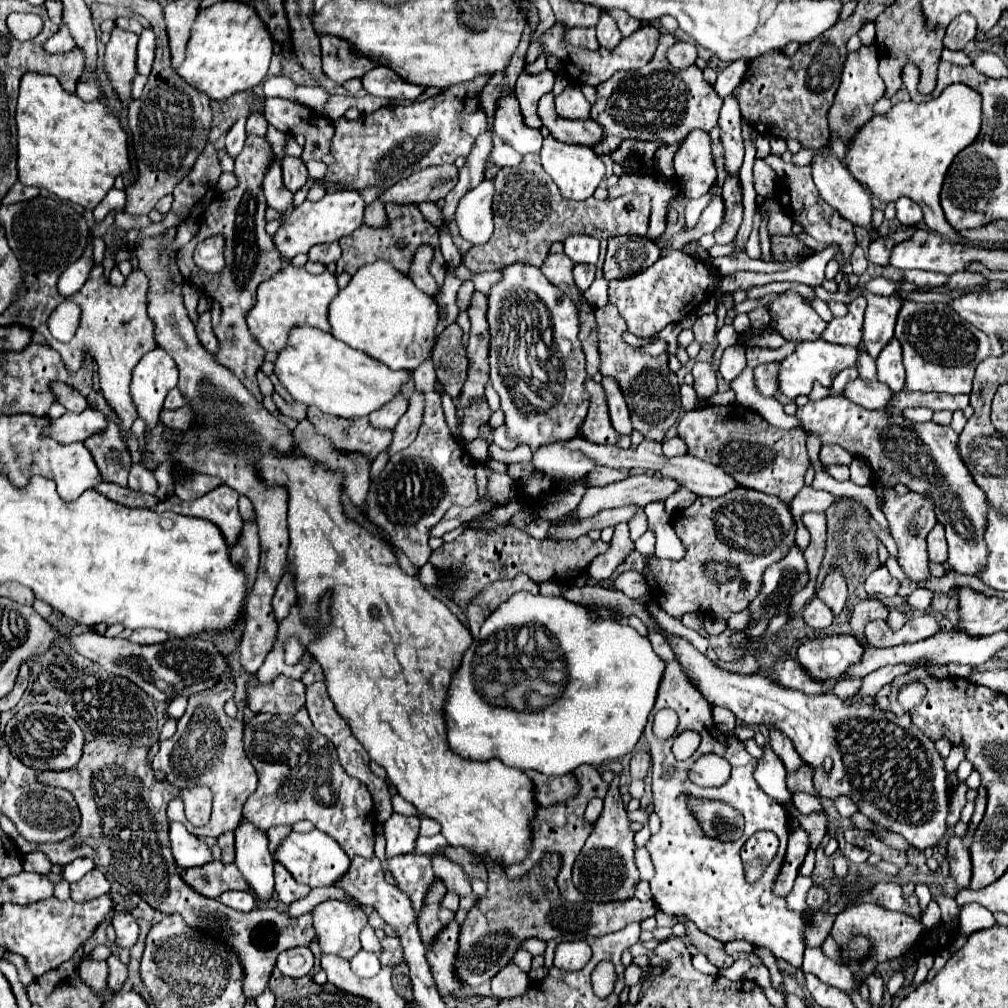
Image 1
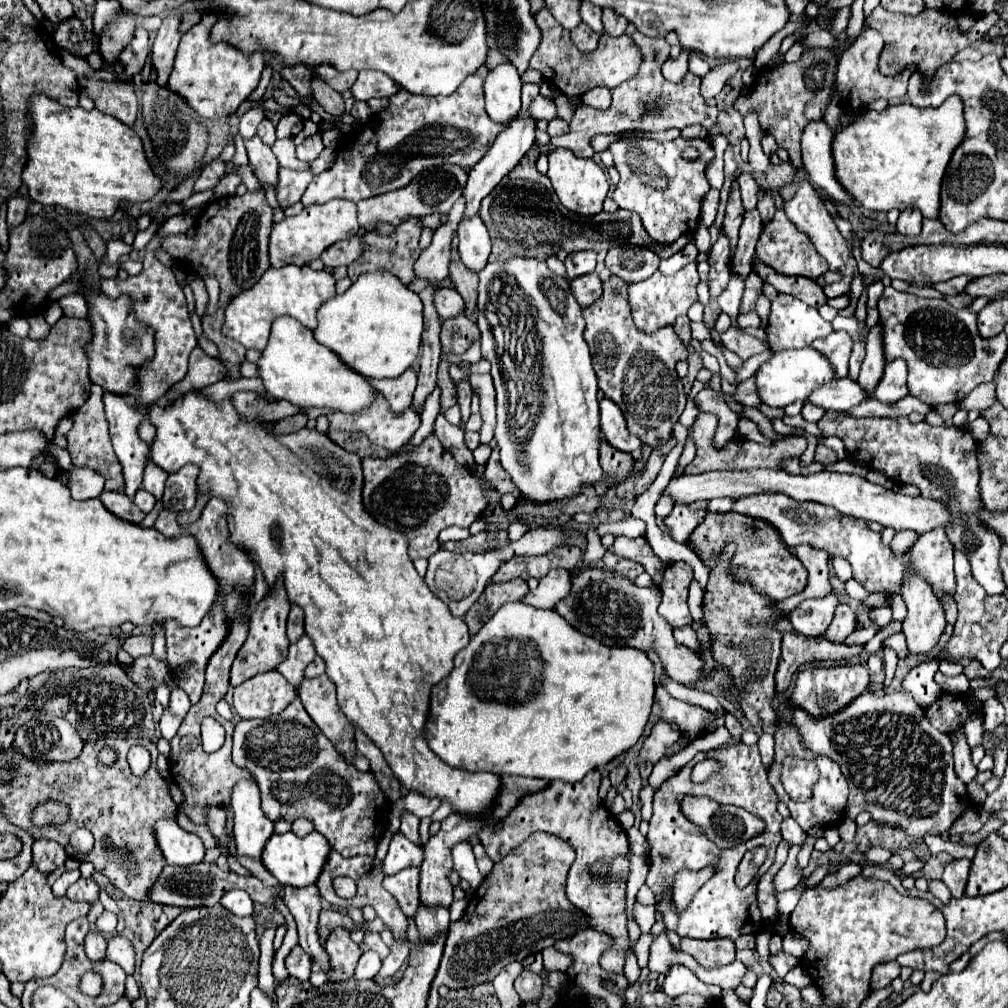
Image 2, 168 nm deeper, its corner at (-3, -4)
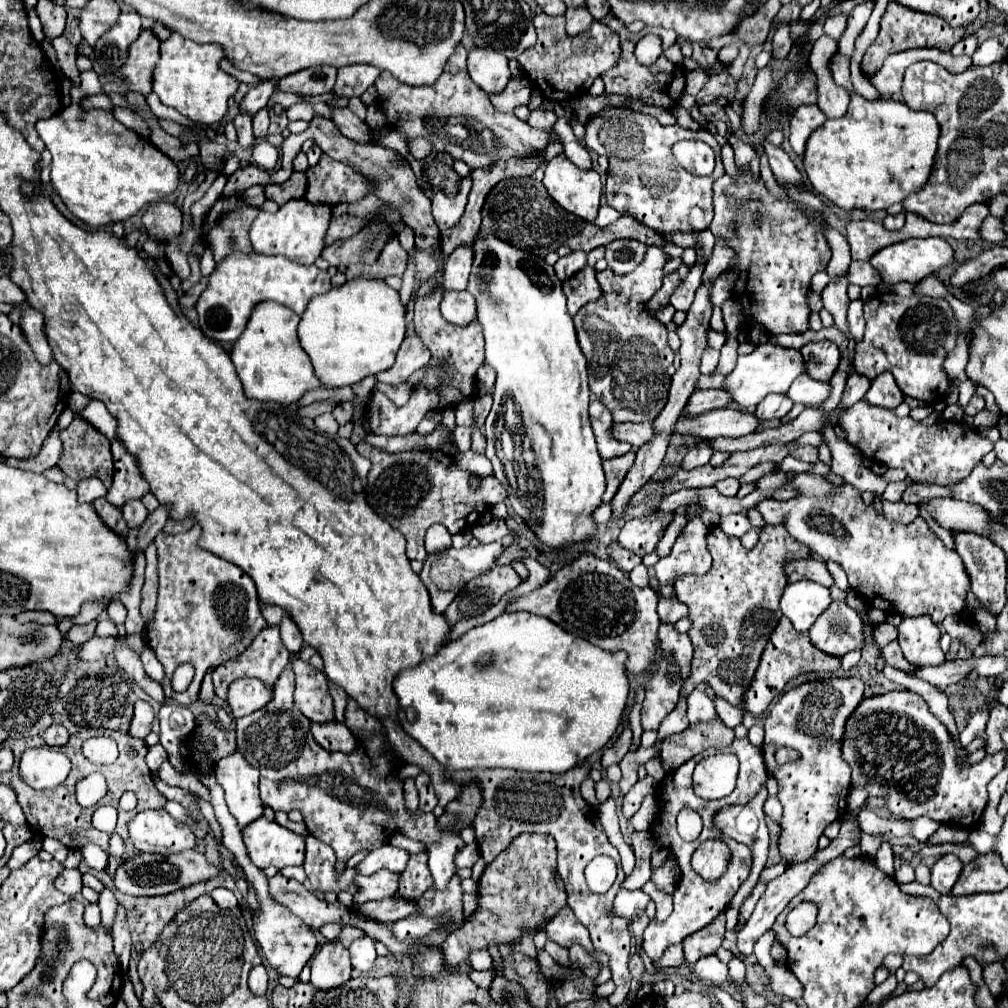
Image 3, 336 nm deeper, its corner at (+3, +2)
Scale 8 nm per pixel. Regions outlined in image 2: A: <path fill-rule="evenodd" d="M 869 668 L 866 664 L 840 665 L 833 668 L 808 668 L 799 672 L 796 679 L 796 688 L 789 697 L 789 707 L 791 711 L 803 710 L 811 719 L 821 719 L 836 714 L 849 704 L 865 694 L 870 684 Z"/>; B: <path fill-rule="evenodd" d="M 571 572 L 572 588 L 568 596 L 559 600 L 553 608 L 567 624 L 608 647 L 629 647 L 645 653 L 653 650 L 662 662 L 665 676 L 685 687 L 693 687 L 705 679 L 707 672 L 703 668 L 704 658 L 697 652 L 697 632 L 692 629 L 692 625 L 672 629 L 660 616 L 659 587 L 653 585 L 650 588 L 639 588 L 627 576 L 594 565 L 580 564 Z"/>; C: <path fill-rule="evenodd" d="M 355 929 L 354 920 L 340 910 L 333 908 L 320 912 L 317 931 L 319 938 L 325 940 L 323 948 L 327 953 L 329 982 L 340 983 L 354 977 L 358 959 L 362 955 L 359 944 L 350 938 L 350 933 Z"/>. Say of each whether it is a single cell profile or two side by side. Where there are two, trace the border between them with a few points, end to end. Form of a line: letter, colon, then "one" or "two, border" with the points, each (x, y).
A: one
B: two, border (673, 629), (672, 635), (679, 643), (696, 651)
C: two, border (350, 932), (343, 928), (335, 928), (325, 940)

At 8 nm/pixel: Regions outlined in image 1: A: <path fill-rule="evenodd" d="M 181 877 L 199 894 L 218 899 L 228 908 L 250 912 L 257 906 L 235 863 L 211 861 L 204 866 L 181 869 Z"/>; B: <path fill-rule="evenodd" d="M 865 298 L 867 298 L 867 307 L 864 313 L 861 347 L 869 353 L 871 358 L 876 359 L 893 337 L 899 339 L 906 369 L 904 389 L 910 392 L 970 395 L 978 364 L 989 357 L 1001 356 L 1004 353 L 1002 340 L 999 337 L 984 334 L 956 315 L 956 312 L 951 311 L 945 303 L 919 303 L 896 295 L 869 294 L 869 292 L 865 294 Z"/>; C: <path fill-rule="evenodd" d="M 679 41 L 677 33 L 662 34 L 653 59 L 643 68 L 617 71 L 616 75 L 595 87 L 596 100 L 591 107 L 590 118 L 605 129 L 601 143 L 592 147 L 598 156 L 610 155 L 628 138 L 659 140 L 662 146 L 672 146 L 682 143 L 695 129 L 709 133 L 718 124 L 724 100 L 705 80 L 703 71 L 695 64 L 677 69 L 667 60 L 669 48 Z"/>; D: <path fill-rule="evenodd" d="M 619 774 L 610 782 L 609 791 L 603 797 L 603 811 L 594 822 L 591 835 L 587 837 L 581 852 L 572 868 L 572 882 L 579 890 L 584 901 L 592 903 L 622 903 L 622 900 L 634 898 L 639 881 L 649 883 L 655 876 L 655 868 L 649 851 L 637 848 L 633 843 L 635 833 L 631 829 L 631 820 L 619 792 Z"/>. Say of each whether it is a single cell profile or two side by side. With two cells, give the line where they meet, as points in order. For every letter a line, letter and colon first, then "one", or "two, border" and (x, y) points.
A: two, border (249, 891), (227, 890), (217, 898)
B: two, border (902, 299), (901, 309), (896, 316), (893, 330), (894, 336)
C: one
D: two, border (636, 847), (633, 850), (633, 860), (640, 880)

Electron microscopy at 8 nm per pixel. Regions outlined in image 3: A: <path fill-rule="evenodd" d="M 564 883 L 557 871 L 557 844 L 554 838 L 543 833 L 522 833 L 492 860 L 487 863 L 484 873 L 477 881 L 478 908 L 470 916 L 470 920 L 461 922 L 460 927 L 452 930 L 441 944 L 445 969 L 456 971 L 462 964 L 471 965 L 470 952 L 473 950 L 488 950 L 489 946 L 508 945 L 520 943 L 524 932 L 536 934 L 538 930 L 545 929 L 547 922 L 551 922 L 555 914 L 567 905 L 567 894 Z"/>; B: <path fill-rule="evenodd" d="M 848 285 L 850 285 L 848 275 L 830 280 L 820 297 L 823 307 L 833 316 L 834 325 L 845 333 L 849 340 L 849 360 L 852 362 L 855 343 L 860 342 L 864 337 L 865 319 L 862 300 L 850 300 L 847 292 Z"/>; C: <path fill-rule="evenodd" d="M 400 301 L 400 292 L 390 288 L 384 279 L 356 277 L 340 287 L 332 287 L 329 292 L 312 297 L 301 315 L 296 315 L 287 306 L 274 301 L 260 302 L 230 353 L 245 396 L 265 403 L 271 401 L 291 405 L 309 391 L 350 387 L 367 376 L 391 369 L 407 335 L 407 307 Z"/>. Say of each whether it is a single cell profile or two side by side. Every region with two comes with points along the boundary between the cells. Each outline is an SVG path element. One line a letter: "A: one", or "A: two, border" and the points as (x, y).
A: one
B: two, border (850, 300), (846, 310), (846, 324), (847, 330), (855, 342)
C: two, border (301, 315), (296, 328), (297, 338), (309, 357), (315, 375), (323, 387)

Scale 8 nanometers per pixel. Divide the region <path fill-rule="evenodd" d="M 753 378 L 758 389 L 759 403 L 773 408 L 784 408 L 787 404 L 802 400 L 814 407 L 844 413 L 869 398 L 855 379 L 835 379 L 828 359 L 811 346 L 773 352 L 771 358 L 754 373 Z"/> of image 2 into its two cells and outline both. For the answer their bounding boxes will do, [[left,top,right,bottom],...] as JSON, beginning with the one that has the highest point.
[[753,346,835,408],[805,377,868,413]]

